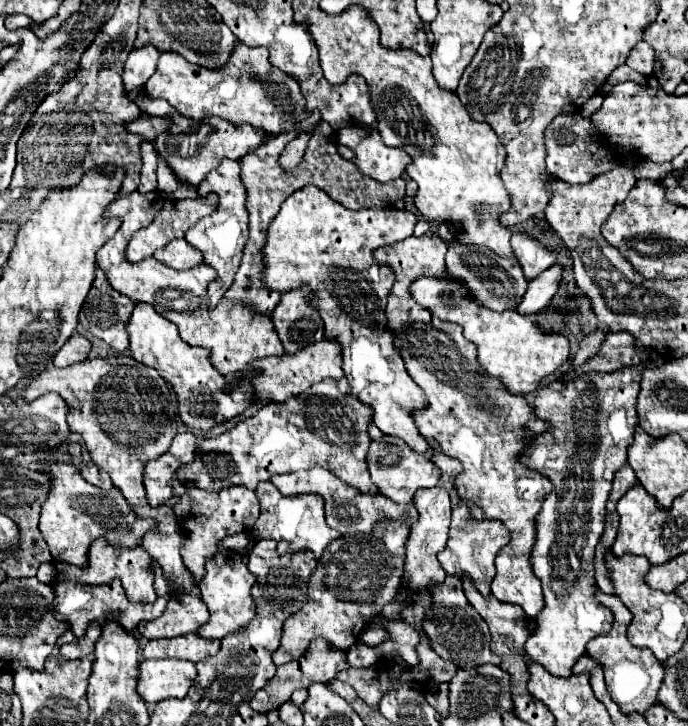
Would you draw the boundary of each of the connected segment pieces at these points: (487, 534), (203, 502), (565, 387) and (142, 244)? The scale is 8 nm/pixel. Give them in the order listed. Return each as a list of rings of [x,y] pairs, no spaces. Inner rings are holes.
[[[460,500],[452,508],[452,526],[450,526],[450,540],[446,548],[438,554],[438,560],[446,574],[454,576],[468,576],[472,586],[482,594],[490,596],[490,582],[496,574],[494,558],[496,554],[510,542],[510,532],[498,520],[486,520],[482,508],[478,504],[470,504],[468,500]]]
[[[234,486],[218,492],[188,488],[188,492],[178,500],[178,504],[174,504],[172,510],[184,532],[184,544],[182,544],[184,566],[192,574],[194,582],[200,584],[206,572],[206,562],[218,554],[218,544],[232,534],[252,530],[254,522],[260,516],[260,502],[254,490],[248,490],[244,486]]]
[[[644,364],[628,366],[614,370],[610,374],[606,372],[588,372],[588,374],[576,374],[574,380],[554,380],[552,384],[540,388],[536,392],[534,400],[534,412],[542,418],[552,422],[552,430],[544,436],[536,436],[528,442],[526,454],[520,456],[520,462],[528,468],[544,474],[554,484],[554,490],[544,498],[542,510],[536,518],[536,544],[532,550],[532,570],[542,582],[544,592],[544,608],[534,618],[534,632],[524,644],[526,654],[532,662],[542,664],[552,676],[568,678],[572,676],[572,666],[576,660],[586,652],[588,640],[610,632],[614,614],[610,608],[600,604],[596,598],[596,578],[594,578],[594,550],[596,544],[604,532],[606,522],[606,500],[612,488],[612,480],[626,464],[626,450],[634,442],[634,432],[638,426],[636,416],[636,404],[640,394],[640,378],[642,378]]]
[[[208,194],[204,198],[184,198],[184,200],[166,200],[166,204],[162,206],[162,210],[156,214],[156,218],[152,220],[152,224],[148,224],[146,228],[138,230],[132,240],[126,246],[126,260],[130,262],[140,262],[148,256],[152,256],[156,250],[164,248],[168,242],[176,240],[176,238],[184,238],[184,234],[204,216],[210,216],[218,206],[218,196],[216,194]]]

